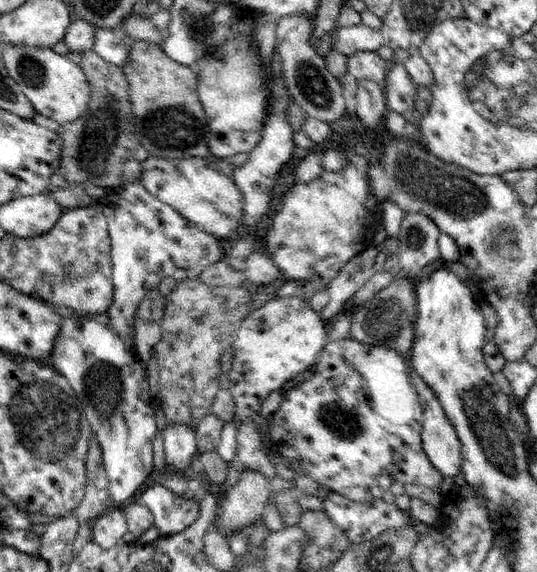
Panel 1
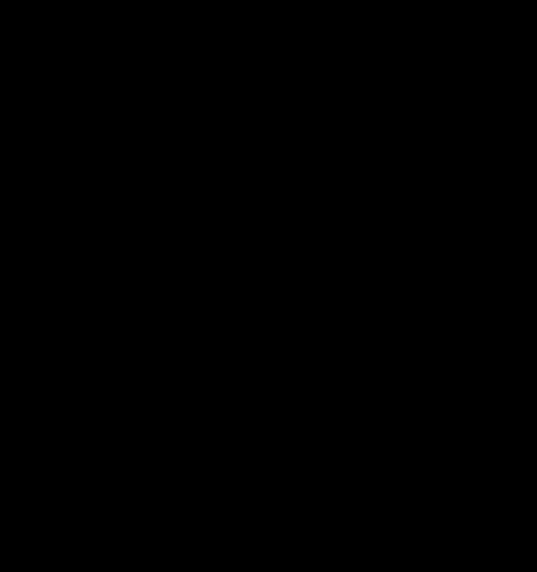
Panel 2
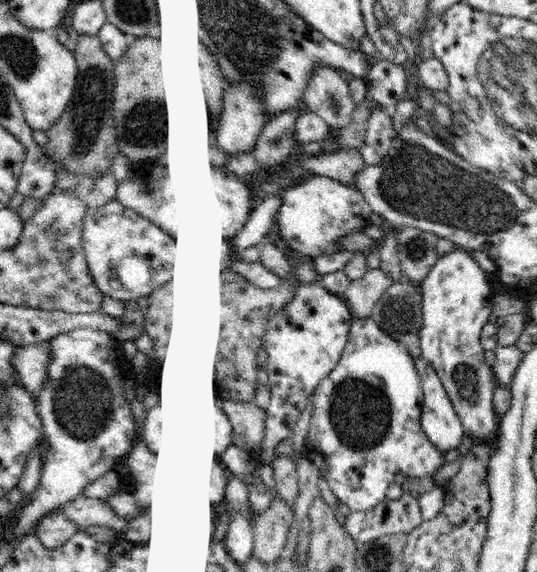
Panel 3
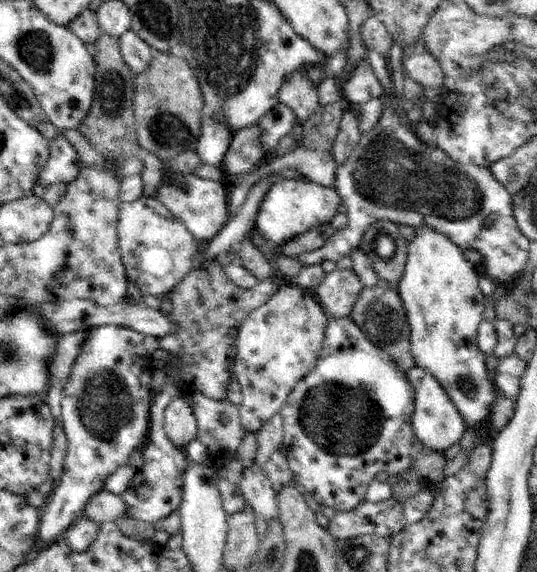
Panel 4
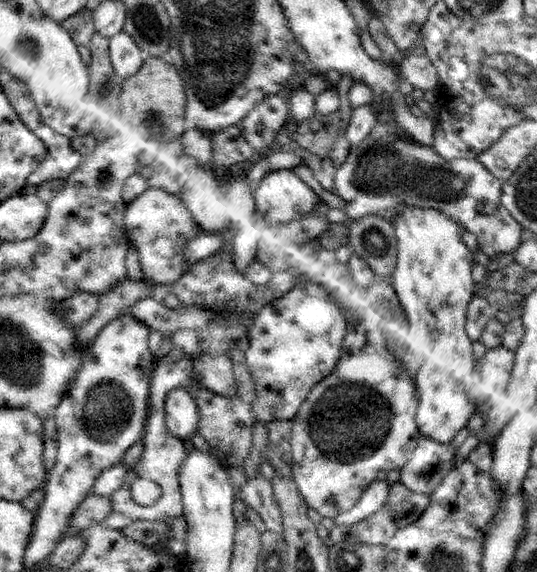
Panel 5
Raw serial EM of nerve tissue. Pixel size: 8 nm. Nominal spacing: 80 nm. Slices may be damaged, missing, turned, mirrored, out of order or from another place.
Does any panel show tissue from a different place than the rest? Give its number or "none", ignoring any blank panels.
none

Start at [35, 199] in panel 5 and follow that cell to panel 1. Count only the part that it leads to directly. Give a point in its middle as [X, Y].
[27, 217]

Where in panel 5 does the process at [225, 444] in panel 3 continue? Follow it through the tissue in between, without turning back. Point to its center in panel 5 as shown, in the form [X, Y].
[182, 416]

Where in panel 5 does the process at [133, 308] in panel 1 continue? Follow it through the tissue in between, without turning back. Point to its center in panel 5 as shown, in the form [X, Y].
[160, 227]

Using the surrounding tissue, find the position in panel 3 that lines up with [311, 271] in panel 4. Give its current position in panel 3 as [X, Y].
[336, 270]

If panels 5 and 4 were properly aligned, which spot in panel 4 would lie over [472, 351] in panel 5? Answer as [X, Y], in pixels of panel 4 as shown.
[483, 362]

